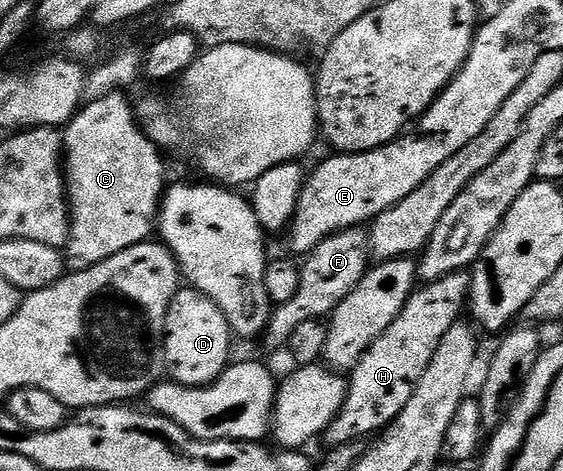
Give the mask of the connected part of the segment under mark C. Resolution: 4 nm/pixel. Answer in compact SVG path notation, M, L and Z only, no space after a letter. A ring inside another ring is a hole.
M115 92L88 102L63 133L70 213L67 265L74 272L90 269L127 247L148 240L157 225L166 184L162 154L141 129L134 108L132 111L124 97Z

